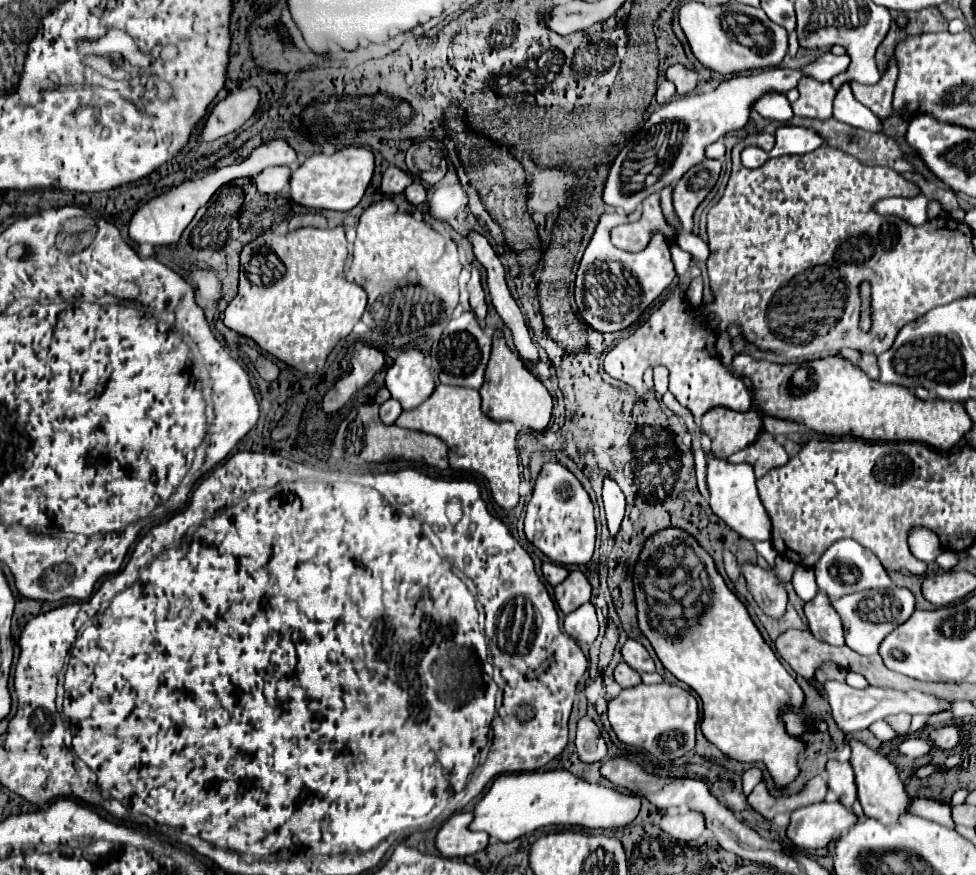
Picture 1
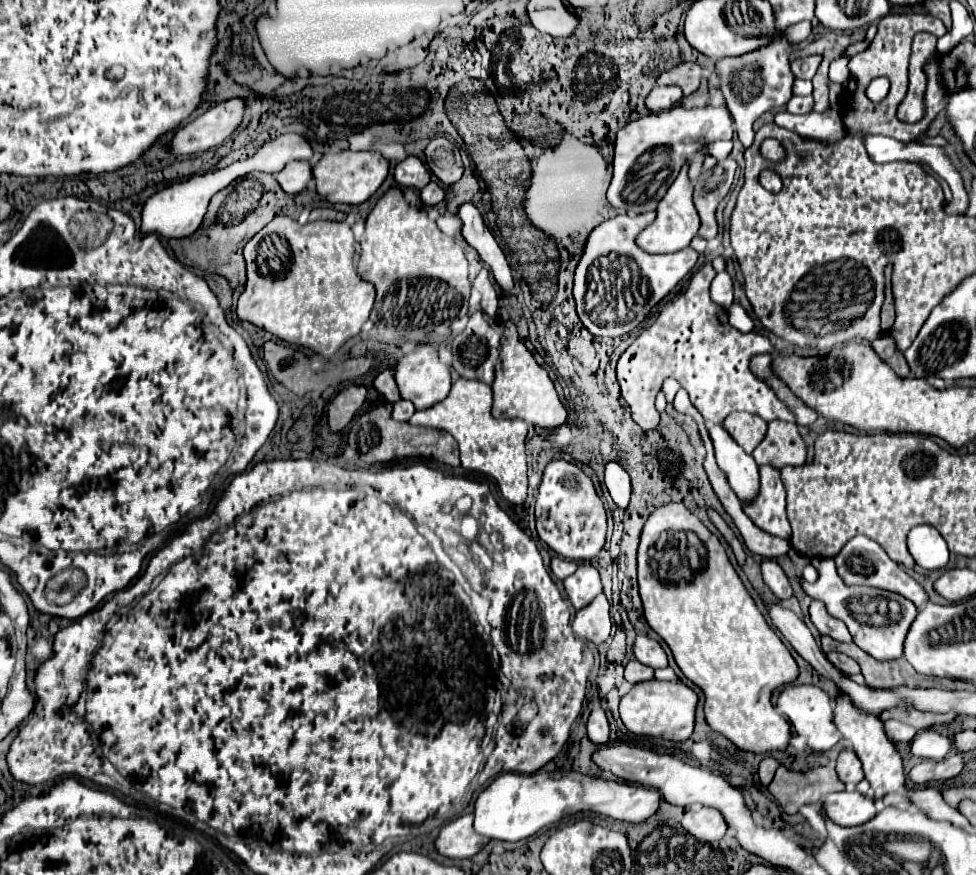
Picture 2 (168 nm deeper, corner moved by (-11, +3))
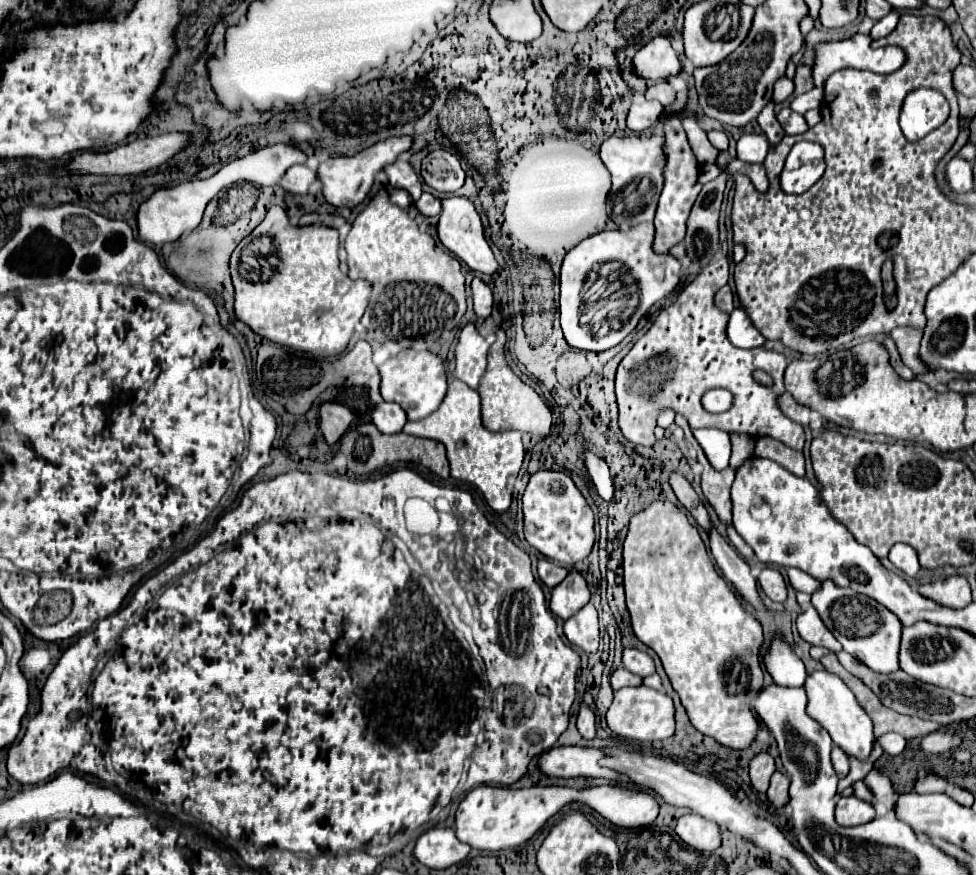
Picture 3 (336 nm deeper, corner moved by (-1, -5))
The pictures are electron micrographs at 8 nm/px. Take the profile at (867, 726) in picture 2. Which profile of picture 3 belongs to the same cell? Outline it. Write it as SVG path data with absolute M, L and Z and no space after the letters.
M815 671L807 677L805 681L807 687L807 713L823 725L823 729L831 735L833 743L841 747L849 757L855 757L859 761L865 761L871 757L873 745L875 745L875 735L873 735L873 723L869 715L863 711L863 707L857 703L853 693L847 689L847 685L833 673L829 671Z

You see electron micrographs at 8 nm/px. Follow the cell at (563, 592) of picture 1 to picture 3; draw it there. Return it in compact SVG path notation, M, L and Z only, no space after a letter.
M569 571L565 581L561 581L561 585L557 585L551 591L549 607L557 617L569 619L585 603L589 603L589 597L591 597L591 593L589 593L589 587L587 587L587 581L583 579L583 575L579 571Z

